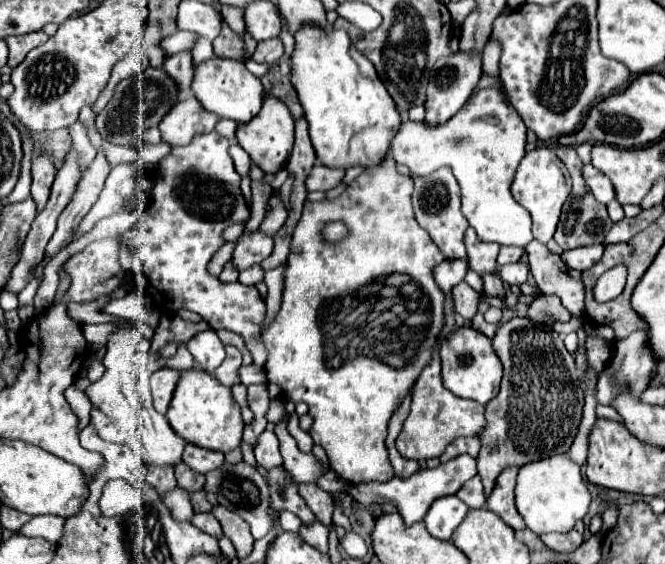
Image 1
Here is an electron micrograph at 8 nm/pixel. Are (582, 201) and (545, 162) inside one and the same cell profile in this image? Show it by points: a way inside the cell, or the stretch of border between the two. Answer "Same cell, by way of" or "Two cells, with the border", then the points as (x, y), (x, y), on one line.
Two cells, with the border (554, 239), (563, 205), (572, 191), (571, 176), (563, 161), (559, 159), (559, 156), (556, 156), (555, 145)

